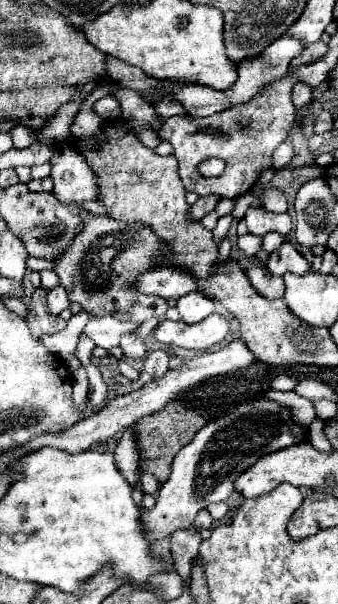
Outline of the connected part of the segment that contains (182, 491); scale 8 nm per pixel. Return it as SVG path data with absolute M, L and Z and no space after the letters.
M255 400L247 404L239 404L229 414L205 424L195 438L179 450L173 460L171 476L165 484L161 484L155 506L151 510L141 510L143 526L147 542L153 550L153 542L161 540L175 530L189 528L195 520L195 514L209 506L209 502L223 502L233 494L235 476L243 474L245 468L255 464L265 454L287 448L295 444L291 436L291 414L279 402L273 400Z

